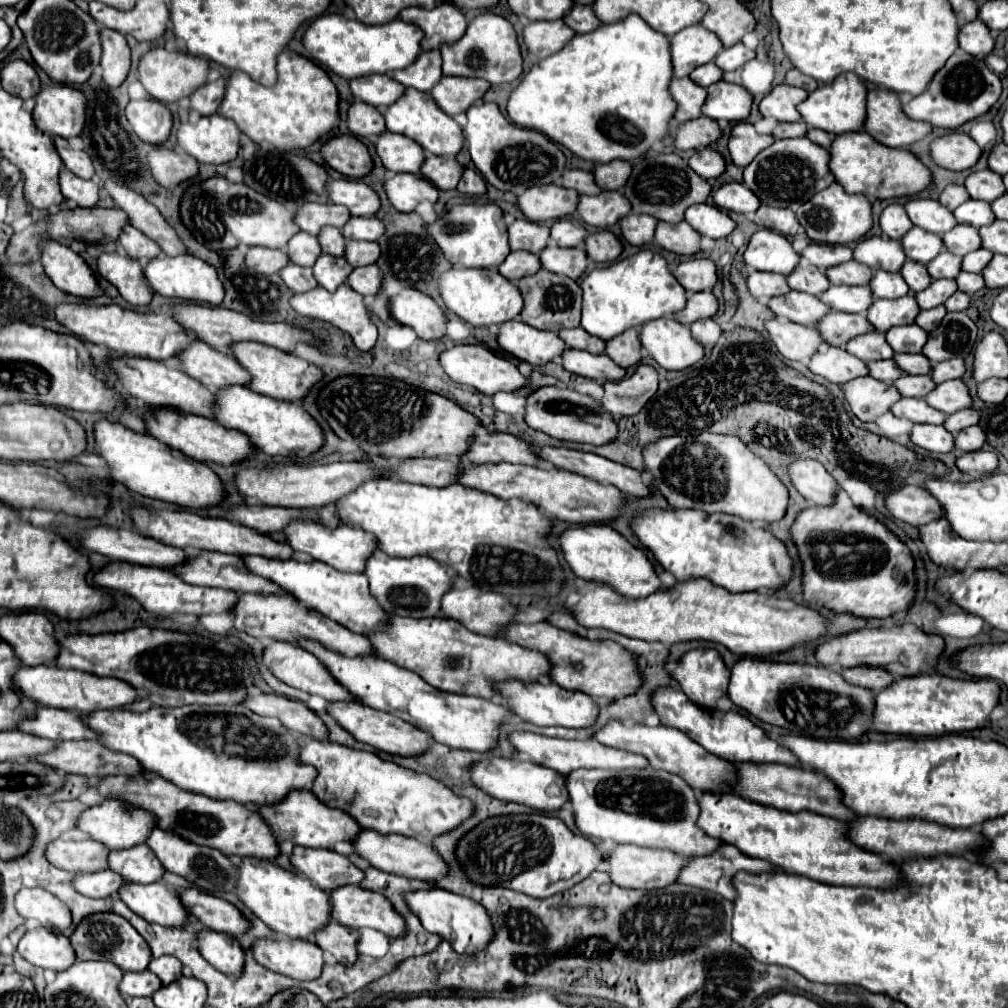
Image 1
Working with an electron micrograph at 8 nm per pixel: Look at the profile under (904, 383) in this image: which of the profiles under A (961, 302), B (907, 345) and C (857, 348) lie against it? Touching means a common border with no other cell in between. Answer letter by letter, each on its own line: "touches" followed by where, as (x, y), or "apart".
A: apart
B: apart
C: apart

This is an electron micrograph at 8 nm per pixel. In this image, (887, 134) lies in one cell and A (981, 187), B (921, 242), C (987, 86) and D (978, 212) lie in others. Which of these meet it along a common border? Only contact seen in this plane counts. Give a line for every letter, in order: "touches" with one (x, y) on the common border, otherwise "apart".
A: apart
B: apart
C: touches (914, 119)
D: apart

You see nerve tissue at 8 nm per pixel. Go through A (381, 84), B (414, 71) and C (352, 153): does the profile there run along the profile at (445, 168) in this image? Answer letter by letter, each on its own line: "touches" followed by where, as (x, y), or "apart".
A: apart
B: apart
C: apart

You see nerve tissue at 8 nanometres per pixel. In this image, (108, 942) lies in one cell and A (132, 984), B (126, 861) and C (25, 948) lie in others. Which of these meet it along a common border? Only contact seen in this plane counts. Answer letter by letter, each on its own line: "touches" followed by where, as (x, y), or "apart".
A: touches (135, 971)
B: apart
C: touches (72, 948)

